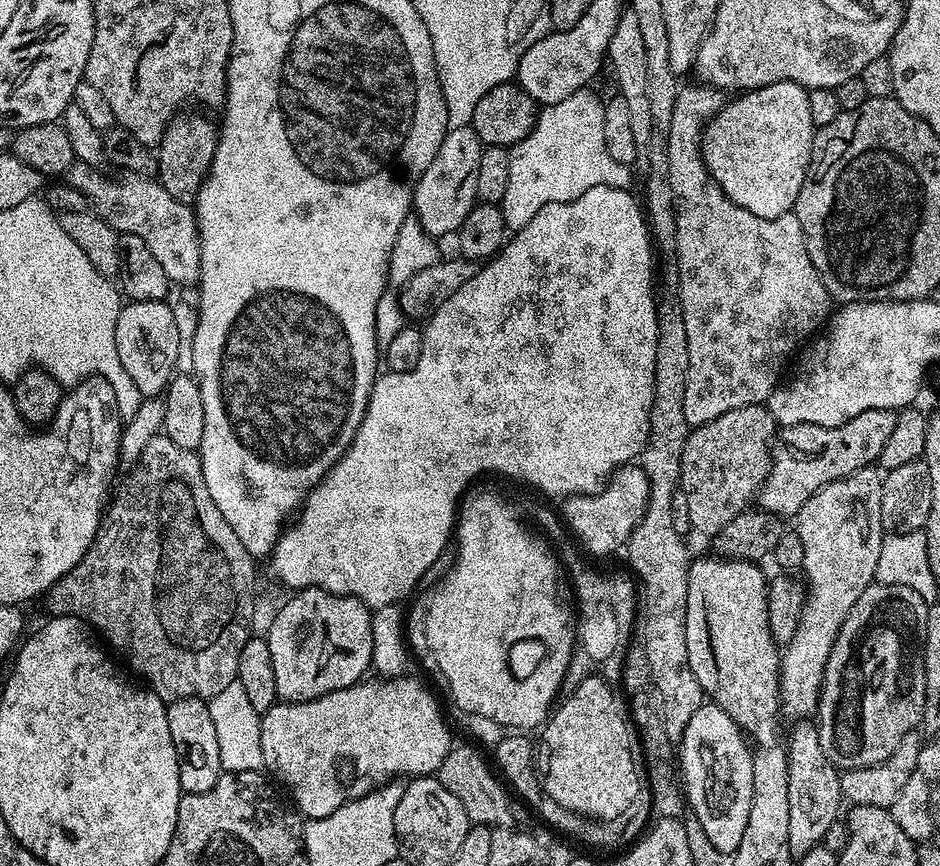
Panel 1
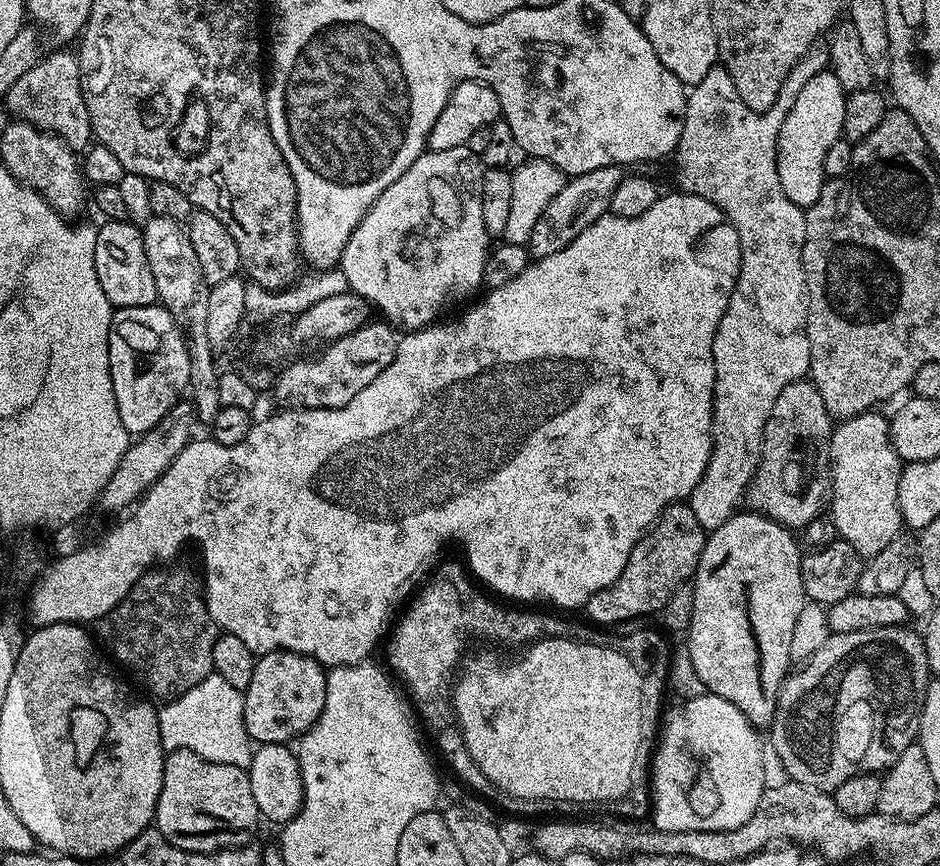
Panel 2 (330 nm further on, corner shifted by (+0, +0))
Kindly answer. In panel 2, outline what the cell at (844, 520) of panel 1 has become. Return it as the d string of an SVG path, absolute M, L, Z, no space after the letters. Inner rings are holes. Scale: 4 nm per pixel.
M869 410L839 421L828 443L832 466L830 515L837 537L850 542L861 558L871 558L880 550L886 550L886 546L901 535L898 478L902 461L892 445L889 423L889 417L883 416L880 410Z

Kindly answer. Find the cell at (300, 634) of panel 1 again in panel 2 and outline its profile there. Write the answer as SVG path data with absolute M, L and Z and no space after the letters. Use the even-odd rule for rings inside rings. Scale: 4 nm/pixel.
M297 652L263 653L254 666L254 678L250 678L250 686L244 691L244 721L249 738L257 745L262 745L288 744L303 736L322 714L322 706L326 702L327 681L328 673L324 665L314 658Z

